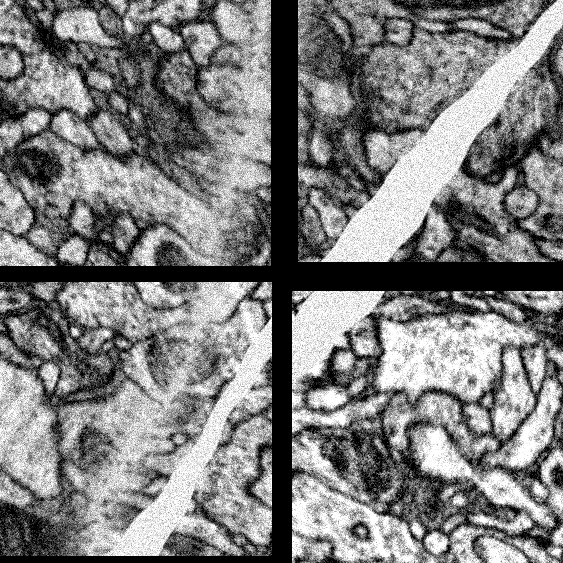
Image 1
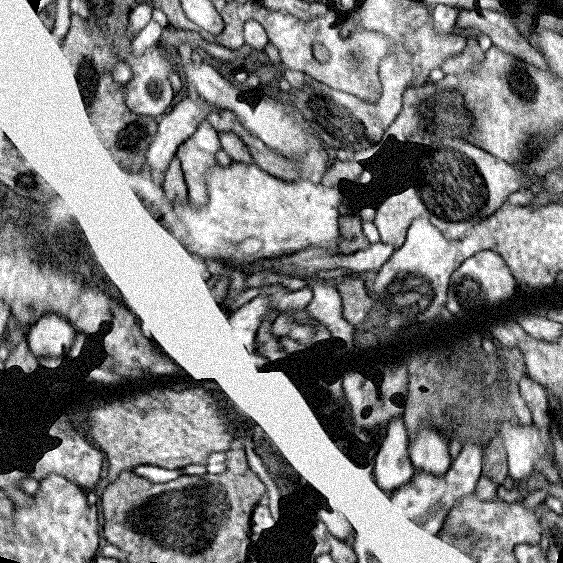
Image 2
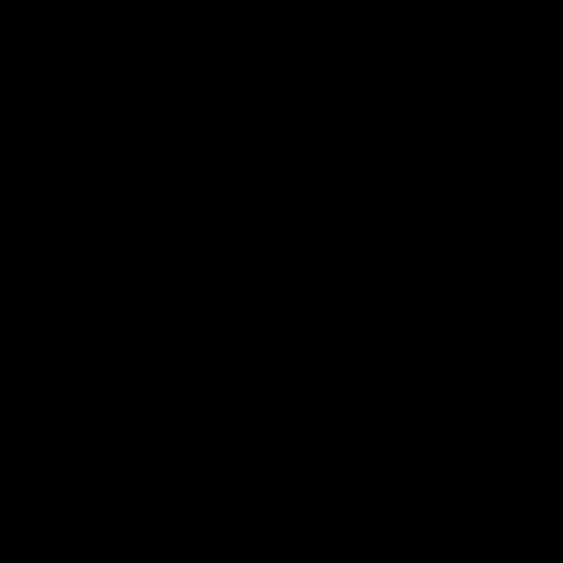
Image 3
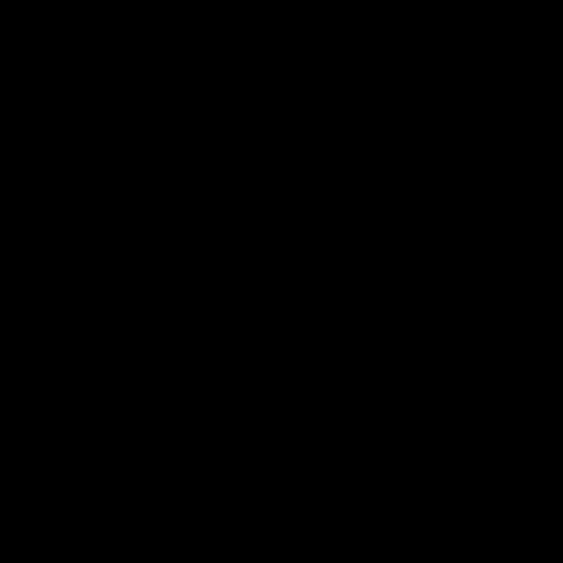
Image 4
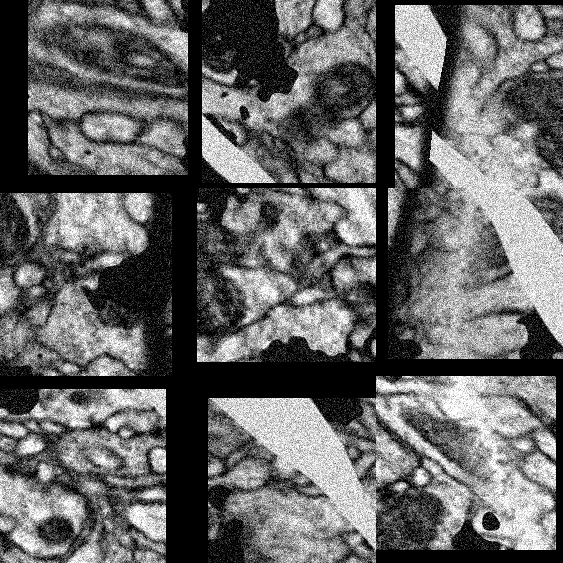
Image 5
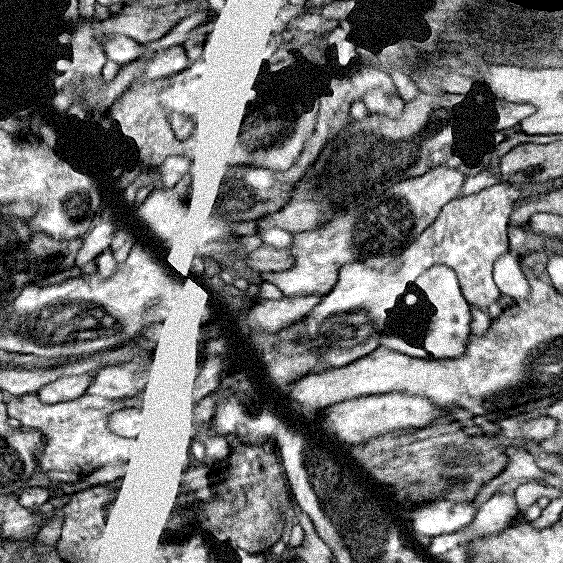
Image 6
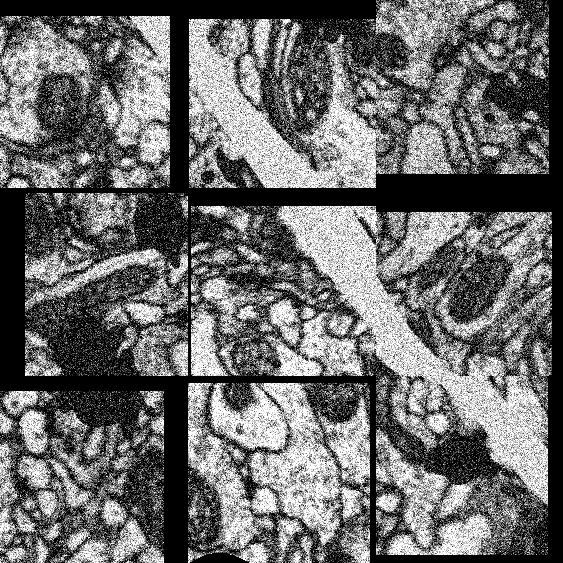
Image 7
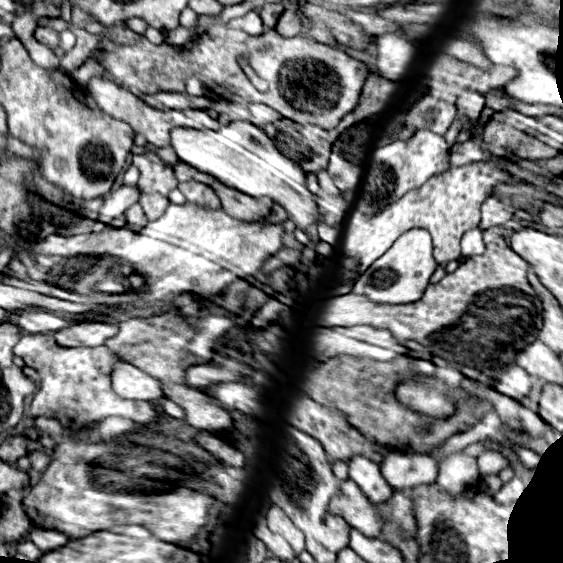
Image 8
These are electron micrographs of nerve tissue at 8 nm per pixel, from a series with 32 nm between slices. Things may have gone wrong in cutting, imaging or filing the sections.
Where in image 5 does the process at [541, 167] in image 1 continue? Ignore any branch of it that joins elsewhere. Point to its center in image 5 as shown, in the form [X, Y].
[90, 215]

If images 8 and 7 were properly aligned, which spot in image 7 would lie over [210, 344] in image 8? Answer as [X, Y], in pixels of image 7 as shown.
[217, 217]

